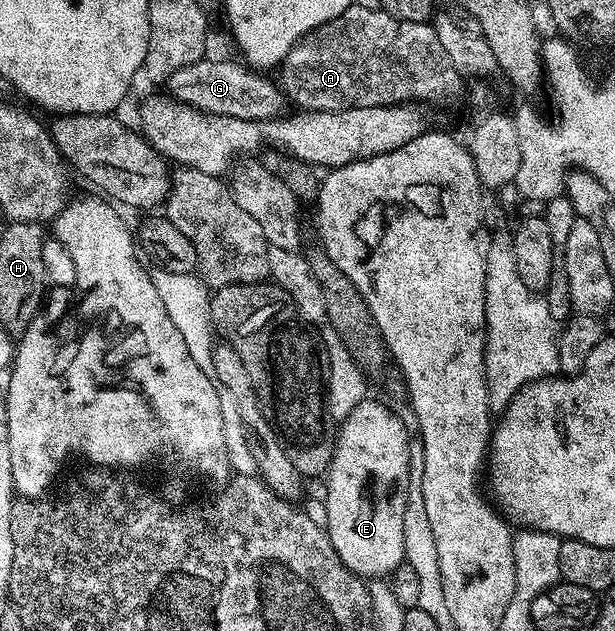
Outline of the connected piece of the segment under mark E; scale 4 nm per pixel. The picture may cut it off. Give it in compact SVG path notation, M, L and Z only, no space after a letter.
M372 398L363 399L339 426L341 428L338 428L336 434L333 460L326 473L328 488L324 504L324 526L330 538L330 546L351 574L364 580L380 580L397 573L405 563L404 508L407 507L411 479L411 435L398 415Z

